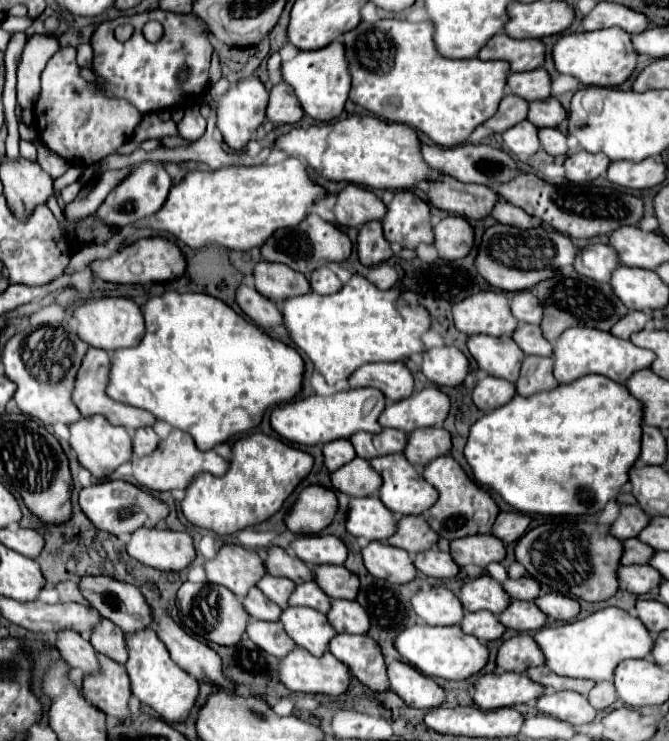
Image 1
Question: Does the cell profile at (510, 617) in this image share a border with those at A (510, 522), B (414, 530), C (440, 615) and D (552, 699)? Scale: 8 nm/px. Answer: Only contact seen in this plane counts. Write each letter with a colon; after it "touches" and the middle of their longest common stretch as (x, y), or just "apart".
A: apart
B: apart
C: apart
D: apart

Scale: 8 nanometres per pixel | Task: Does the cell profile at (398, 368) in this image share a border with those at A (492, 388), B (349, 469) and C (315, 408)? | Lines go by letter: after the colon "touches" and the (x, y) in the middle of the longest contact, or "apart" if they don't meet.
A: apart
B: apart
C: touches (374, 387)

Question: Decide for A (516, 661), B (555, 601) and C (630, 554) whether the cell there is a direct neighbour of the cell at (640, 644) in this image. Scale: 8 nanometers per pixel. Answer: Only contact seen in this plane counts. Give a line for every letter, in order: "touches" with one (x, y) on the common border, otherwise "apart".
A: touches (539, 649)
B: touches (566, 621)
C: apart

